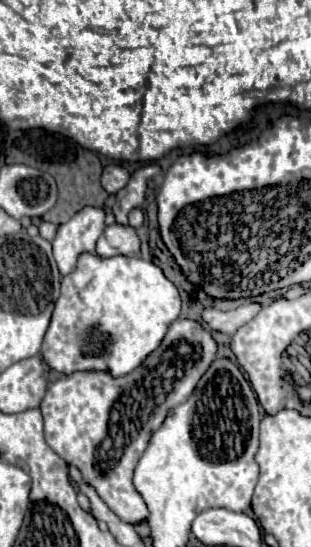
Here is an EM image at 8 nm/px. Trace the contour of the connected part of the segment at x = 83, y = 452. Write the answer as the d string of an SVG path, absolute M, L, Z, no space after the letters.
M177 319L163 343L127 377L115 379L109 373L77 371L51 383L41 403L45 439L57 455L83 473L83 479L95 487L121 521L141 523L149 511L131 483L133 469L147 449L151 433L163 425L175 405L191 397L195 385L215 359L217 341L211 329L193 319Z

